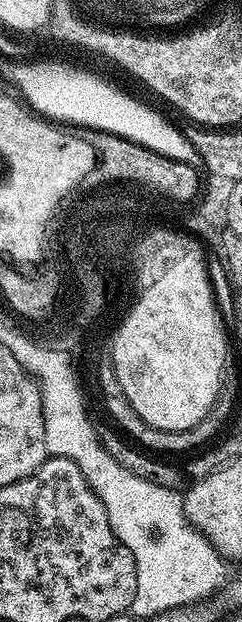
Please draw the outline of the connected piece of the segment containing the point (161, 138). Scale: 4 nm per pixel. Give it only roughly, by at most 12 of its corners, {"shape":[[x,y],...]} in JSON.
{"shape":[[31,61],[23,99],[196,169],[179,127],[87,71]]}

